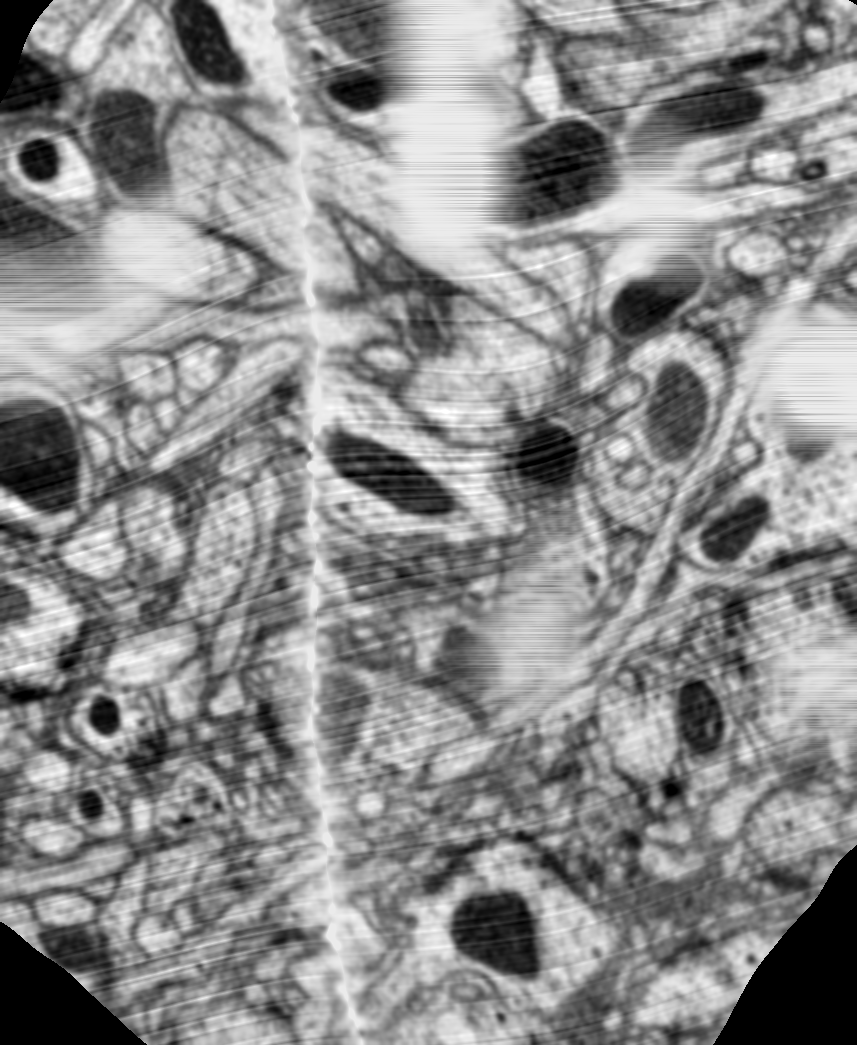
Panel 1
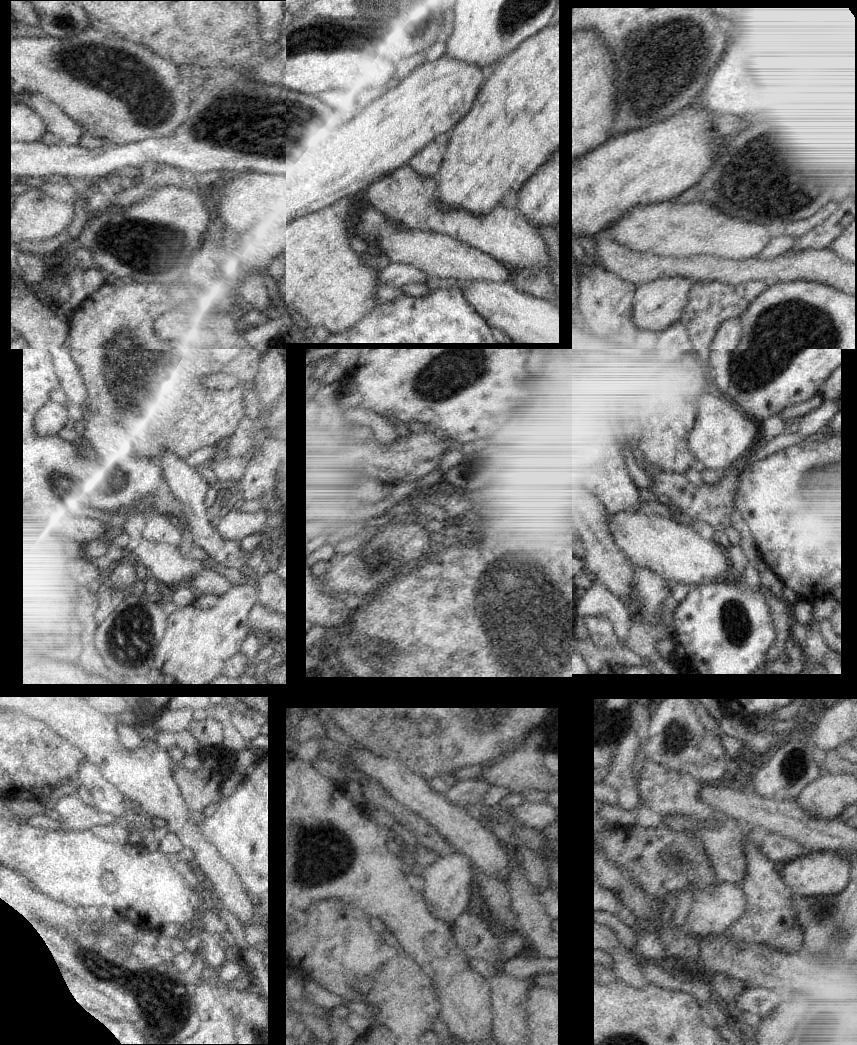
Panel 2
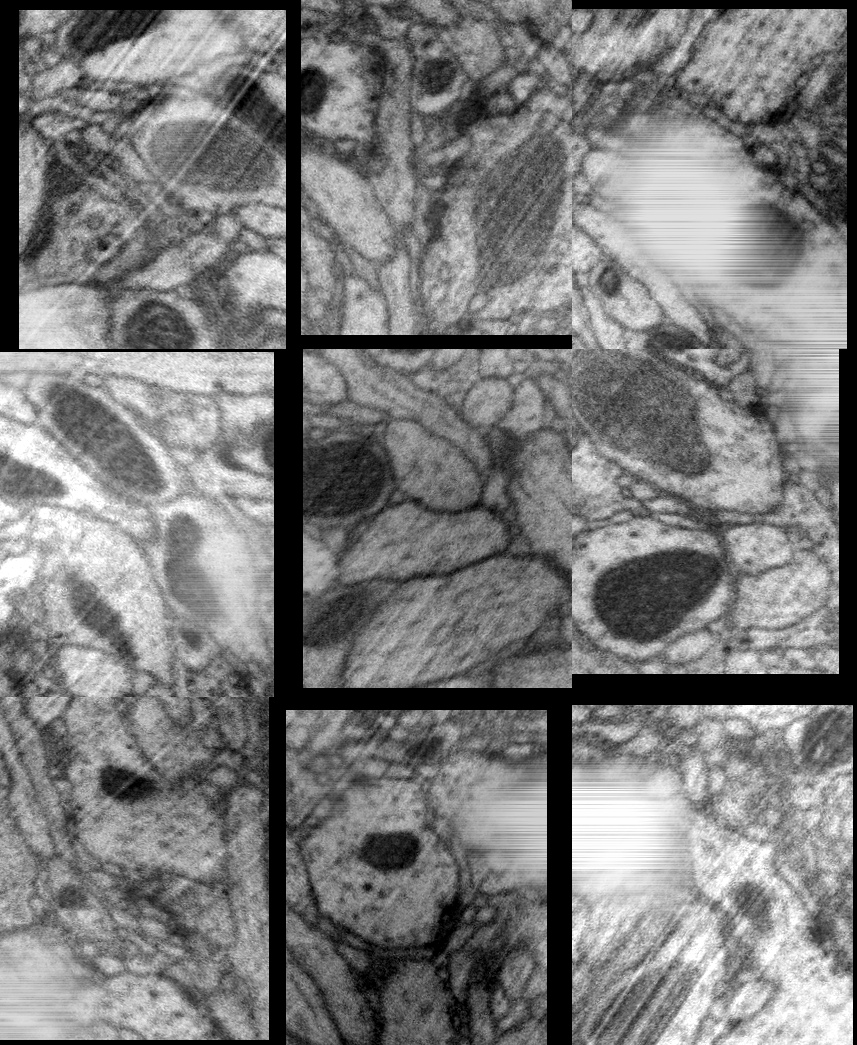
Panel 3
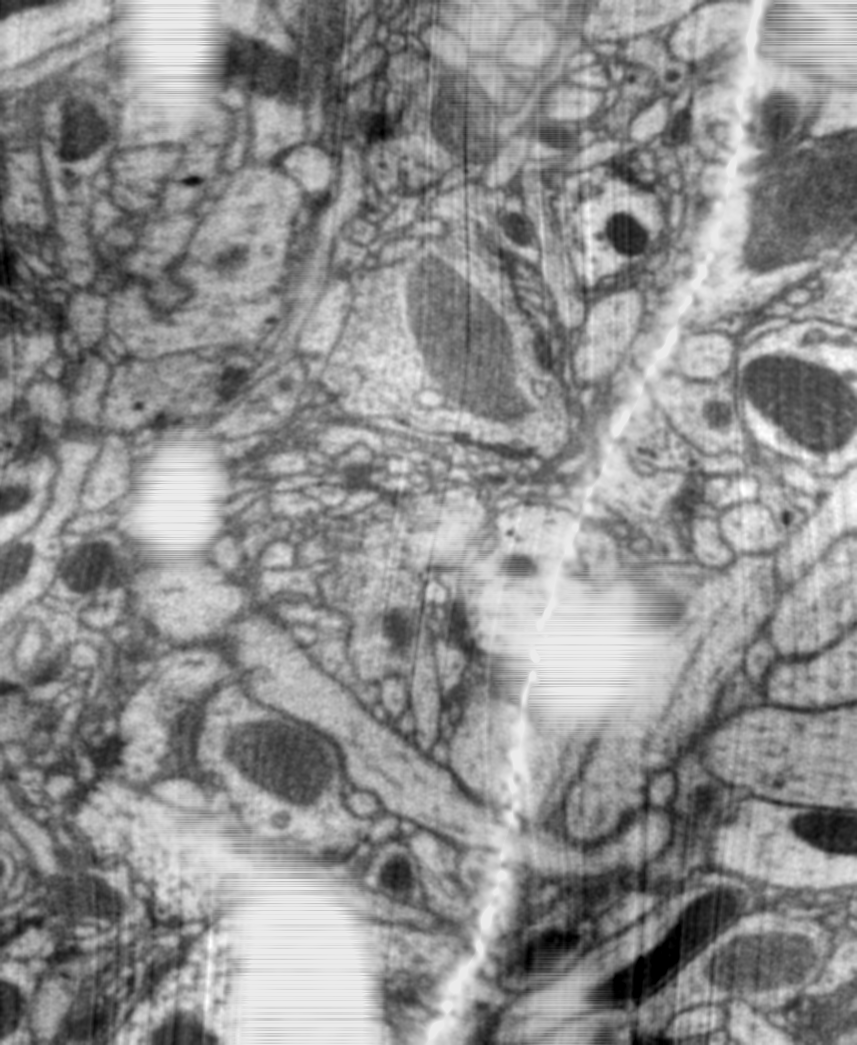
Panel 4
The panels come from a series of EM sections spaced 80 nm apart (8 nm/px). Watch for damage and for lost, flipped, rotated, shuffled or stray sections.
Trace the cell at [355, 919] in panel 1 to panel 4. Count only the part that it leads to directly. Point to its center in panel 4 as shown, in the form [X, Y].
[313, 164]

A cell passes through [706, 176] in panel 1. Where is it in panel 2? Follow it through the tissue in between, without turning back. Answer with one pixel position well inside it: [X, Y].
[57, 121]

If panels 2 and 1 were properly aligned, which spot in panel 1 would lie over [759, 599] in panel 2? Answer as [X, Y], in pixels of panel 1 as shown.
[82, 694]

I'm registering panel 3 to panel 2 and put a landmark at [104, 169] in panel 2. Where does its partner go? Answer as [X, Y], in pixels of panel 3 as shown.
[263, 529]

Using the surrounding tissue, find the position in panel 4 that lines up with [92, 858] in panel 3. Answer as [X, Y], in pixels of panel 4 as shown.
[263, 344]

